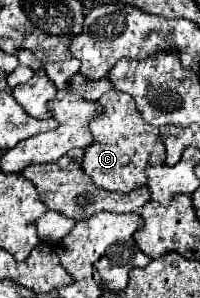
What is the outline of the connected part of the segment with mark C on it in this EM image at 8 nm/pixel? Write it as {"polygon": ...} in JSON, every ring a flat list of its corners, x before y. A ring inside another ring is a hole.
{"polygon":[[108,91,98,99,98,105,102,107,102,111,94,119,90,119,90,133,94,137,94,143,84,149,82,169,98,187,106,191,128,193,134,187,146,183,144,169,148,163,160,165,166,159,158,127,142,121,142,115,138,113,130,95]]}

